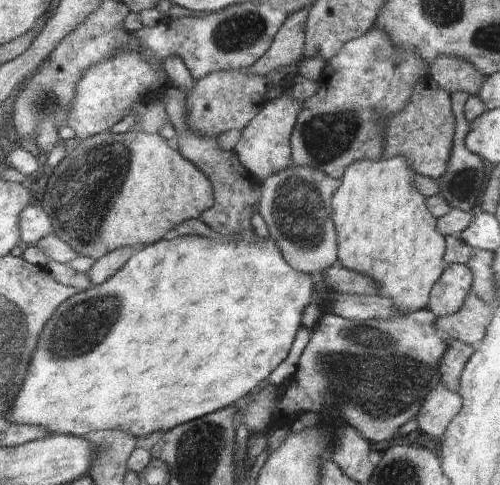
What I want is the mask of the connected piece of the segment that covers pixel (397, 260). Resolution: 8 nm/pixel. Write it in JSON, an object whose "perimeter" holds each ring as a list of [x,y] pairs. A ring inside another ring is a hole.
{"perimeter":[[[402,156],[393,157],[389,160],[380,159],[377,162],[370,160],[354,162],[351,167],[346,169],[346,172],[344,172],[344,175],[340,180],[340,187],[338,187],[338,189],[332,194],[331,199],[331,206],[333,209],[332,219],[337,235],[338,263],[346,269],[367,276],[374,284],[376,284],[375,287],[377,288],[379,296],[390,298],[402,314],[409,314],[410,312],[423,310],[429,303],[434,285],[436,285],[439,281],[439,277],[444,273],[446,262],[446,239],[445,236],[438,231],[438,219],[432,215],[427,205],[426,198],[418,191],[418,189],[416,189],[415,181],[418,180],[418,174],[415,173],[411,162],[408,162],[407,158]]]}

